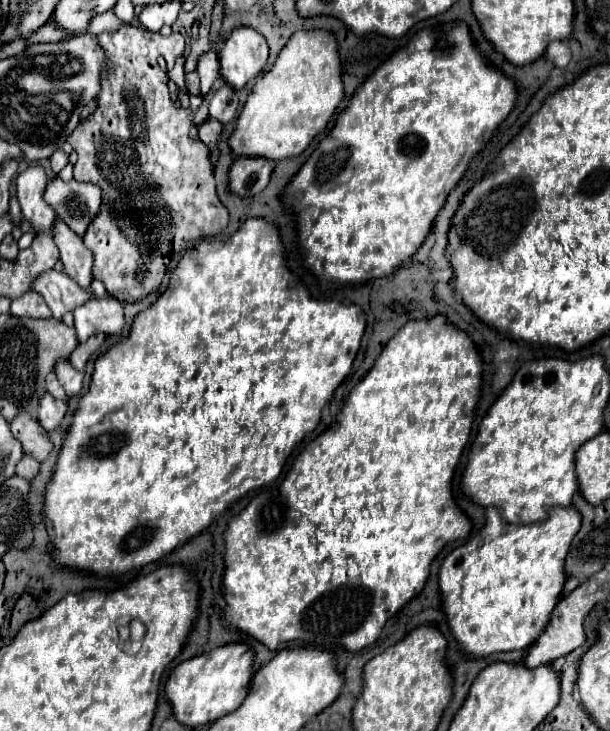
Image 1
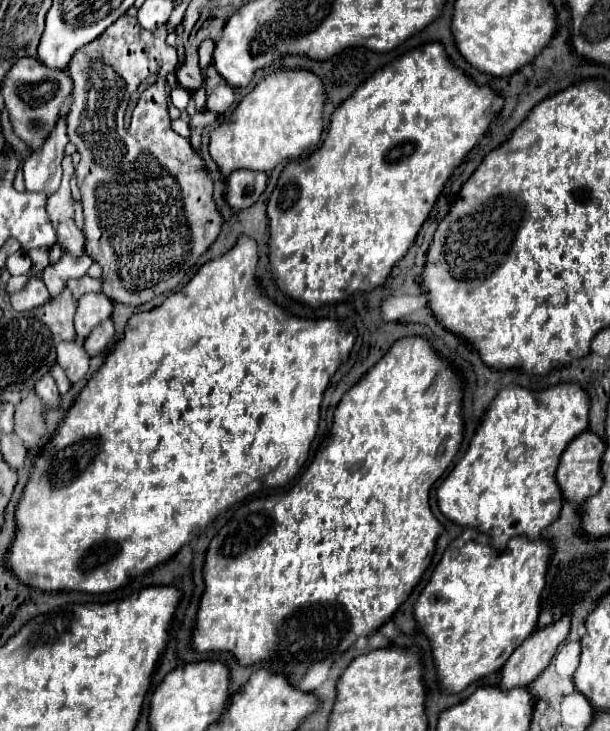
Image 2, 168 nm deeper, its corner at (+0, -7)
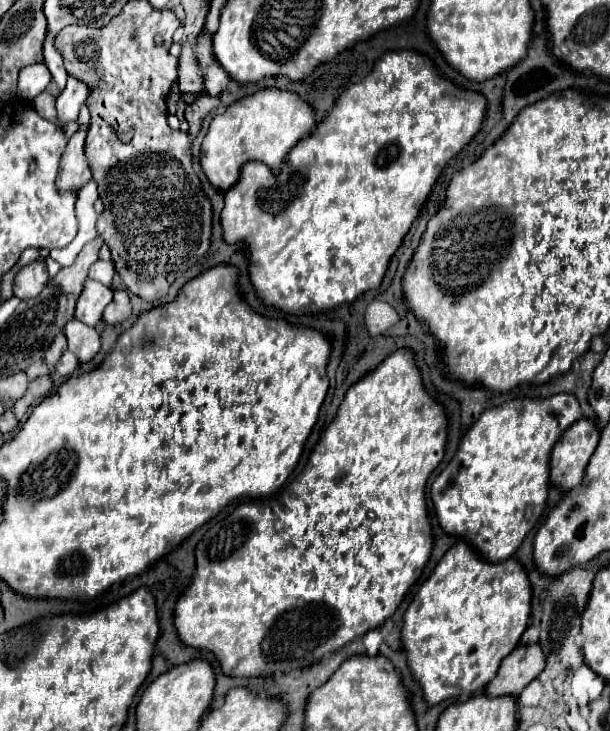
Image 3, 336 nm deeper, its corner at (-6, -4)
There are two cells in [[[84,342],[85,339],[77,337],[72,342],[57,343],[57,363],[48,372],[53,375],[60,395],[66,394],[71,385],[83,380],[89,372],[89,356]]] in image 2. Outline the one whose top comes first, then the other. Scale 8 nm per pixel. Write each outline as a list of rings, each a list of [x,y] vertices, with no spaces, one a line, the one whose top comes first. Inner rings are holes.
[[[75,338],[72,342],[57,343],[57,363],[62,367],[70,385],[83,380],[89,372],[89,356],[84,347],[85,339]]]
[[[56,363],[48,372],[49,374],[53,375],[53,379],[56,383],[58,393],[60,393],[60,395],[66,394],[66,392],[68,392],[68,389],[70,389],[71,385],[70,381],[68,381],[66,374],[62,370],[62,367],[58,366],[58,363]]]

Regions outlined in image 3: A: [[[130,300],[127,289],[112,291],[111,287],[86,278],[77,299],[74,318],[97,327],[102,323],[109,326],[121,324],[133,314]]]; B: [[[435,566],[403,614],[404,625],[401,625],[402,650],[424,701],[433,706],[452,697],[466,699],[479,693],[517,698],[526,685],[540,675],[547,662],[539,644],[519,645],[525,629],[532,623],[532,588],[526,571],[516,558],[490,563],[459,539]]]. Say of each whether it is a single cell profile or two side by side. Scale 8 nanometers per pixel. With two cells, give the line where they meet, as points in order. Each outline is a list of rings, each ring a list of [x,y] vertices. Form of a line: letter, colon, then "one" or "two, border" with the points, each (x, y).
A: two, border (113, 291), (111, 300), (104, 308), (102, 322)
B: two, border (519, 645), (502, 660), (495, 674), (484, 685), (482, 692)

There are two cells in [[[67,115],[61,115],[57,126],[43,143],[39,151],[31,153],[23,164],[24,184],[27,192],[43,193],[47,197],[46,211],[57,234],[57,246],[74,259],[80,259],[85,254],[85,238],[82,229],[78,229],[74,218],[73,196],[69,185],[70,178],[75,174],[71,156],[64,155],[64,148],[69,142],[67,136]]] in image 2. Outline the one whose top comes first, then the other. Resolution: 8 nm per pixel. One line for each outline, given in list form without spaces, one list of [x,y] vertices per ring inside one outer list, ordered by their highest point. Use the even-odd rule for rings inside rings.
[[[61,115],[57,126],[39,151],[31,153],[23,164],[24,184],[27,192],[43,193],[46,197],[55,194],[62,177],[64,148],[67,136],[67,115]]]
[[[64,155],[61,182],[55,194],[47,197],[46,211],[57,234],[57,246],[74,259],[80,259],[85,254],[85,238],[74,221],[73,196],[69,185],[70,178],[75,174],[72,163],[71,156]]]

